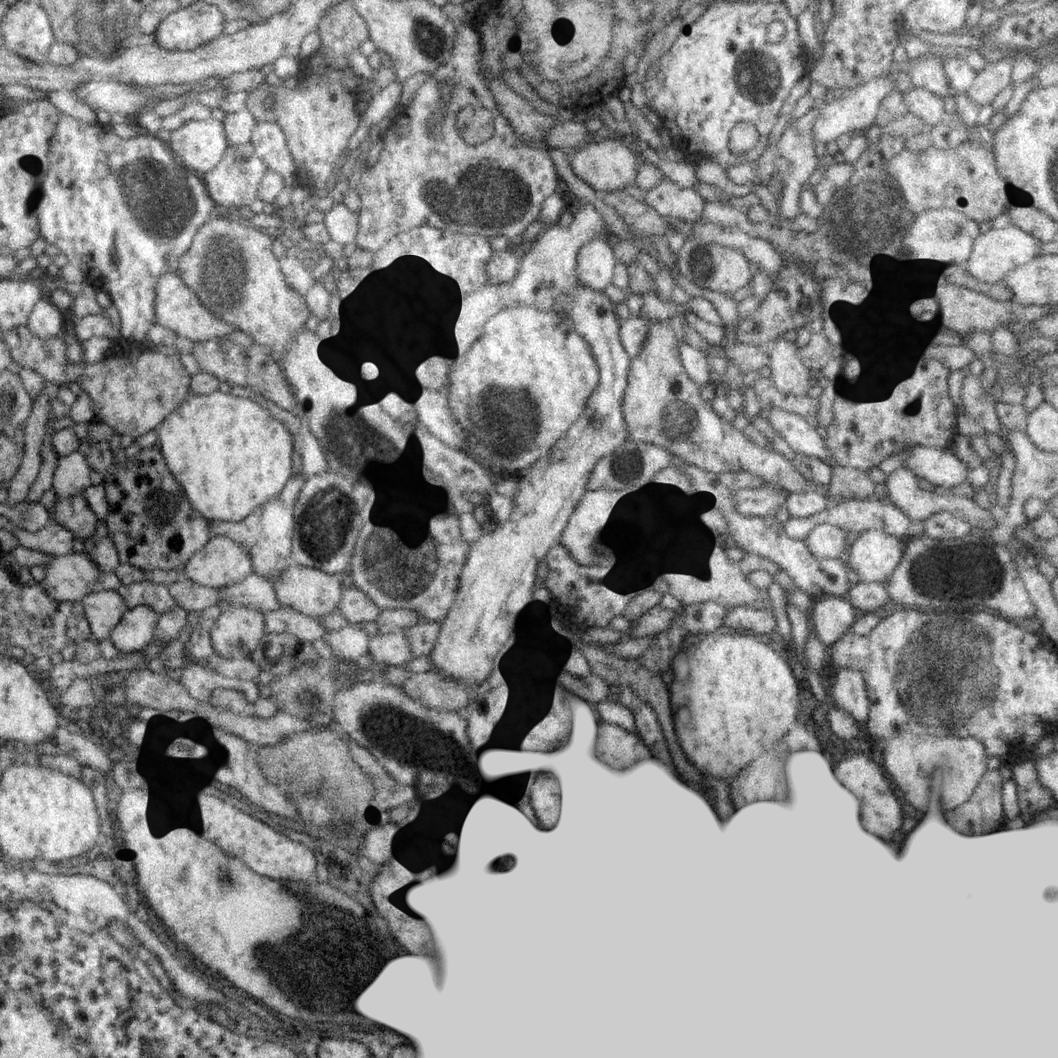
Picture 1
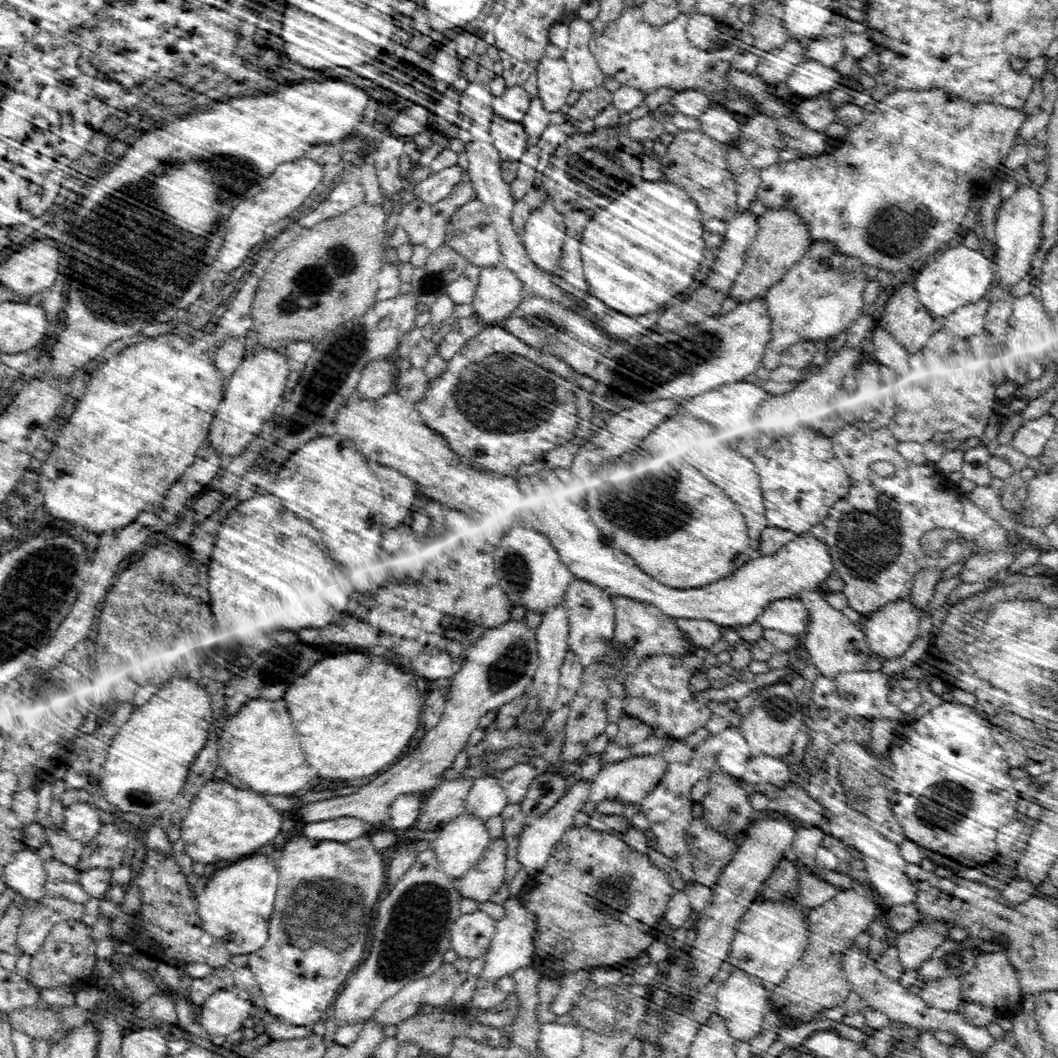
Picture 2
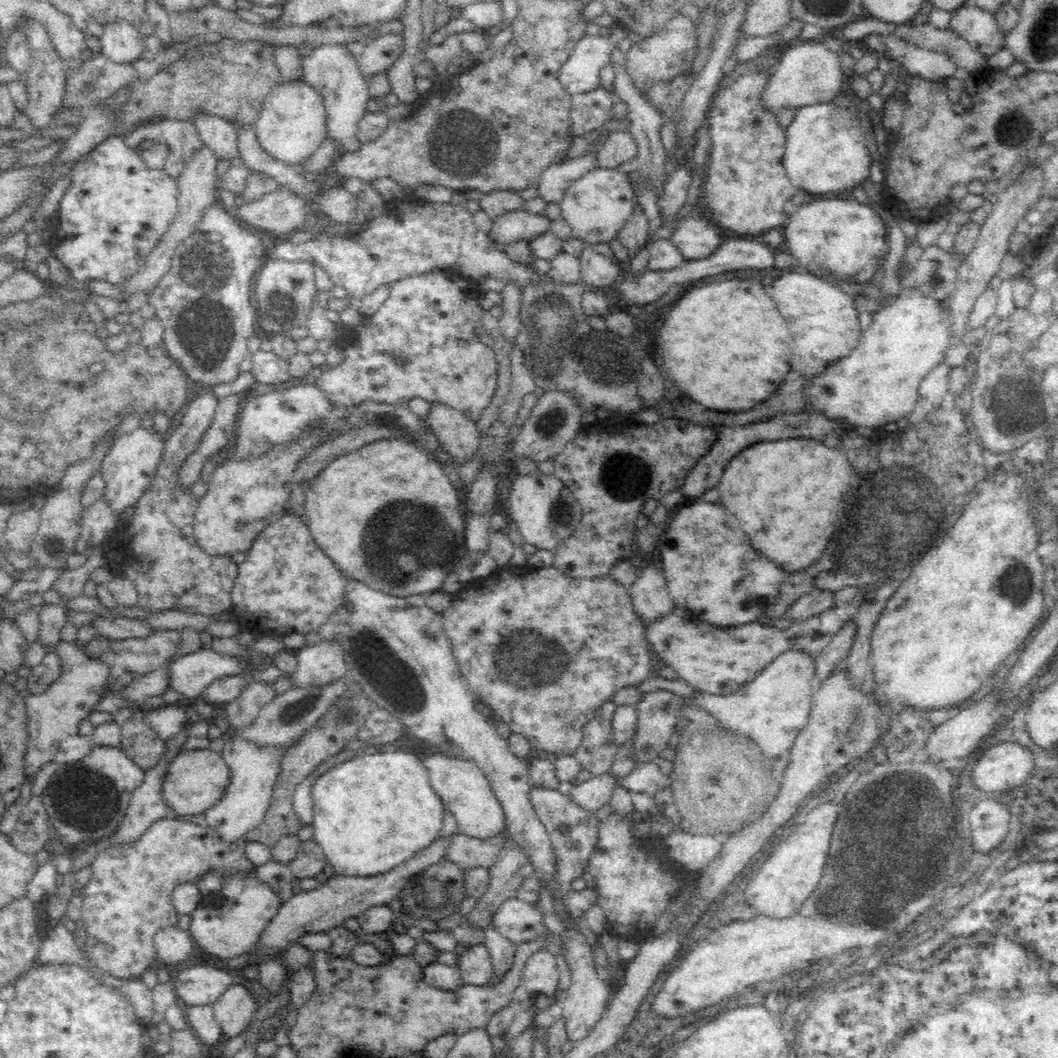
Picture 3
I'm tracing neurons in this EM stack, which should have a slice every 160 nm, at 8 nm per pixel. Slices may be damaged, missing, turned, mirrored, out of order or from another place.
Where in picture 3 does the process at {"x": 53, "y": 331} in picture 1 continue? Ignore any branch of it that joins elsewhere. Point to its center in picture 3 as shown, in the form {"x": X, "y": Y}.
{"x": 197, "y": 985}

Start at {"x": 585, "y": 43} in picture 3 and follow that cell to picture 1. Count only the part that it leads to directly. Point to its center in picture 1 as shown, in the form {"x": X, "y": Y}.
{"x": 941, "y": 466}

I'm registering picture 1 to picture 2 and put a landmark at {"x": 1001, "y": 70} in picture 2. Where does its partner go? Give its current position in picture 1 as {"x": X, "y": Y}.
{"x": 1, "y": 140}

